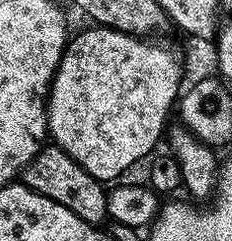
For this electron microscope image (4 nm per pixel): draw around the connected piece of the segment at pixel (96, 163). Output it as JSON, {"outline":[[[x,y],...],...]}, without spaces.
{"outline":[[[89,27],[93,29],[85,29],[77,38],[70,40],[66,44],[65,51],[61,55],[61,64],[57,66],[53,72],[53,80],[47,90],[47,108],[45,110],[45,123],[47,126],[48,136],[51,138],[52,144],[57,145],[67,155],[71,155],[71,159],[75,159],[75,163],[79,163],[88,171],[96,181],[102,183],[110,183],[116,177],[121,177],[136,161],[141,161],[153,149],[153,144],[161,137],[161,131],[165,127],[165,119],[169,115],[169,108],[174,108],[175,102],[179,97],[179,90],[182,88],[183,69],[177,61],[164,49],[161,45],[148,45],[148,40],[142,39],[137,35],[121,33],[118,29],[106,29],[104,27]]]}

